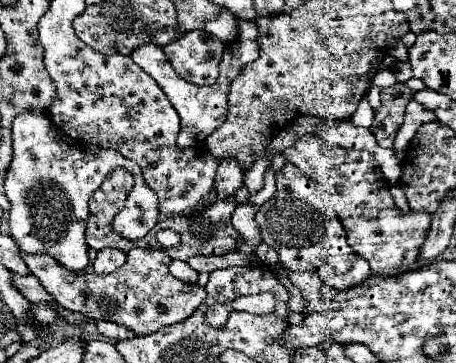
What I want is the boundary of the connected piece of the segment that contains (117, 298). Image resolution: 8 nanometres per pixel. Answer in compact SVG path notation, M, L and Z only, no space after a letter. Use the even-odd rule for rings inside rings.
M132 248L128 252L128 260L120 270L112 274L98 276L96 272L71 272L62 264L58 264L48 254L24 254L20 252L22 260L28 264L30 274L40 278L40 284L48 294L60 302L60 306L82 312L92 320L112 320L124 324L136 336L152 334L164 326L176 324L192 316L192 312L206 300L206 290L200 286L184 284L176 280L168 264L172 258L164 254L164 250L148 250L148 248Z

